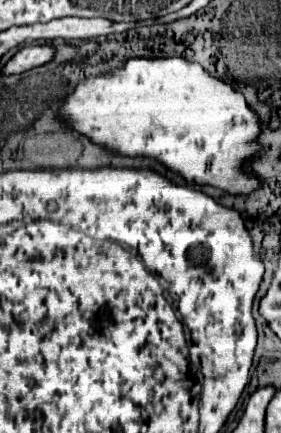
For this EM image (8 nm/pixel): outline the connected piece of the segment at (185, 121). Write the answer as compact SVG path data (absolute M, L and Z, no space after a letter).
M128 59L122 69L102 77L90 77L86 83L80 83L60 109L60 117L68 119L70 127L84 133L94 143L122 155L156 157L188 181L214 185L232 195L244 195L258 189L258 179L242 169L248 157L260 153L260 145L256 143L260 133L256 115L248 109L244 95L220 79L210 77L202 67L192 65L186 59Z

